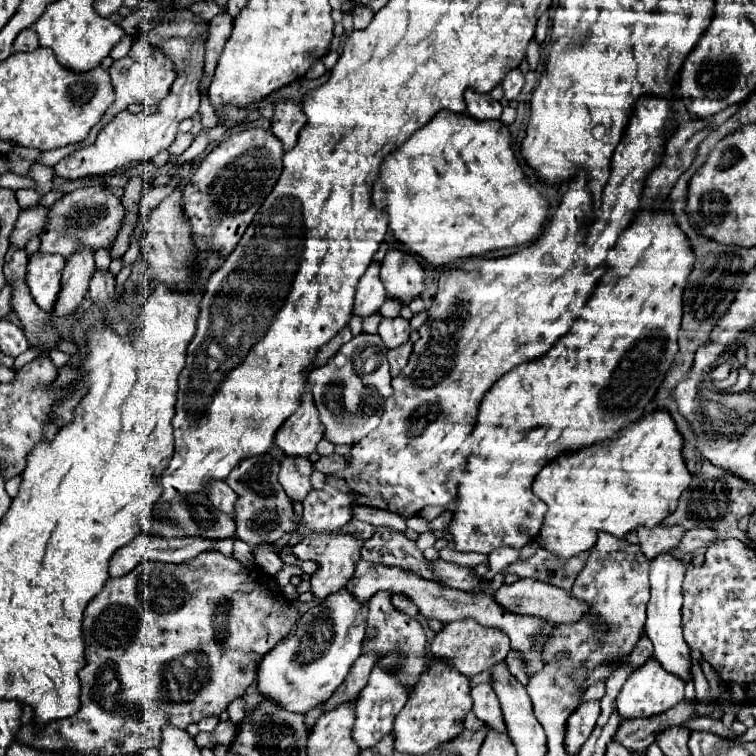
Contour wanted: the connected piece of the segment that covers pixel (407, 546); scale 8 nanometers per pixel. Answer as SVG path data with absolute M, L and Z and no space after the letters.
M376 528L374 536L364 542L360 548L362 560L378 562L386 566L400 566L404 570L412 570L422 578L440 582L438 576L434 576L434 570L430 564L426 564L426 558L416 548L412 540L408 540L402 532L396 532L392 528Z

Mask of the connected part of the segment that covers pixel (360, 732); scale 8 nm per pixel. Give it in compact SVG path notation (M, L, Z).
M390 654L390 656L382 658L382 662L378 666L374 666L374 672L370 674L370 680L368 680L366 688L360 692L360 696L358 696L356 704L354 704L356 722L354 722L354 728L352 728L352 736L354 736L354 742L358 744L360 752L366 750L366 748L372 748L374 744L378 744L378 740L382 740L386 734L392 732L394 718L402 710L406 700L408 700L410 688L402 686L398 682L398 678L394 676L394 672L392 672L392 664L396 660L398 660L398 654L396 656Z

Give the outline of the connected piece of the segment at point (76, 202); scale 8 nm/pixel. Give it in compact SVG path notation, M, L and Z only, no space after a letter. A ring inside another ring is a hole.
M78 188L60 200L56 200L48 210L48 222L40 232L42 254L60 254L64 258L78 252L78 244L98 252L100 248L110 248L120 232L124 220L122 200L108 188ZM84 200L84 202L82 202Z

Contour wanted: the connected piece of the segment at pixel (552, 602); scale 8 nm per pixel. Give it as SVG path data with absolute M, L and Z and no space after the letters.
M524 578L524 580L518 580L510 586L502 584L498 594L498 604L514 614L530 614L530 616L542 616L542 618L548 618L556 624L570 624L574 620L582 620L582 616L586 616L588 608L586 604L582 604L582 600L566 594L562 588L556 588L556 586L550 586L550 584L542 584L538 580L532 580L532 578Z

